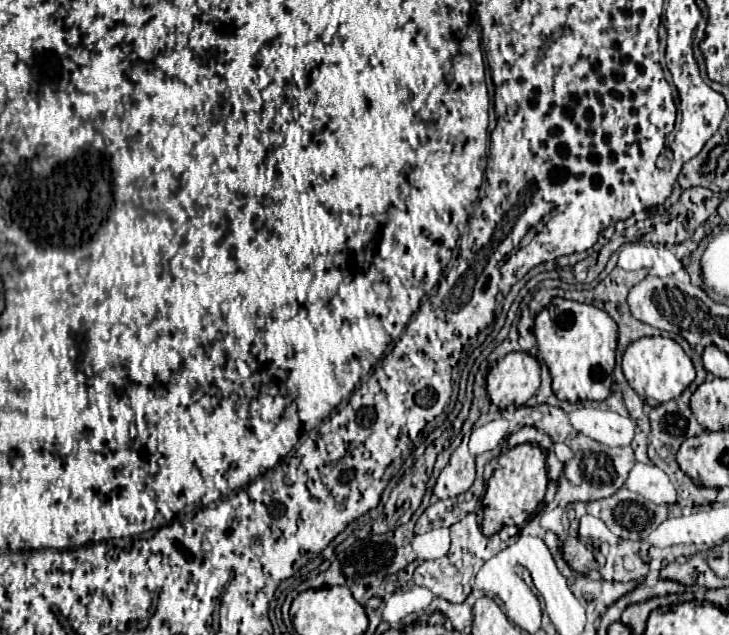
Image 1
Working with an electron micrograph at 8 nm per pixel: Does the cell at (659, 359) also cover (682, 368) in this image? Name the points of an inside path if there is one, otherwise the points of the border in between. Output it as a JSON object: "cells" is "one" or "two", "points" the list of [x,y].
{"cells":"one","points":[[670,367]]}

